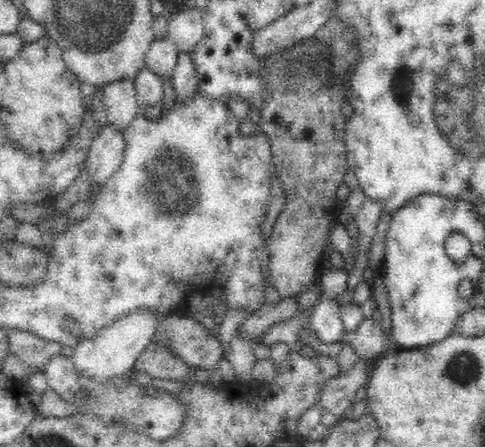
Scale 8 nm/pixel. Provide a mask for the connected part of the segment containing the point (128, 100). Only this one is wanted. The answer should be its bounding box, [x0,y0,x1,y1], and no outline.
[103,78,141,130]

